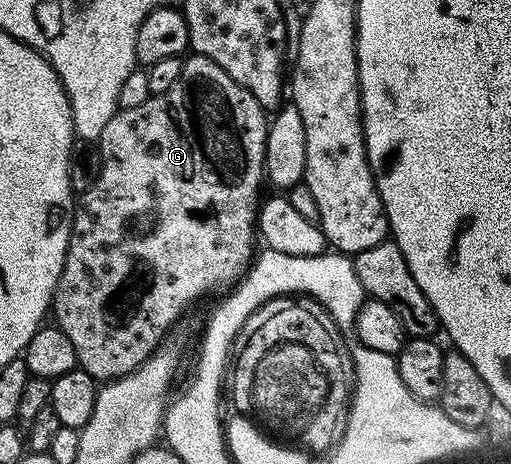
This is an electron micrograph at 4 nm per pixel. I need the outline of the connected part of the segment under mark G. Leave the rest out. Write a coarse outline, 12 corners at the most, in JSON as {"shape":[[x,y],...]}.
{"shape":[[216,62],[119,108],[52,320],[140,367],[255,255],[268,112]]}

